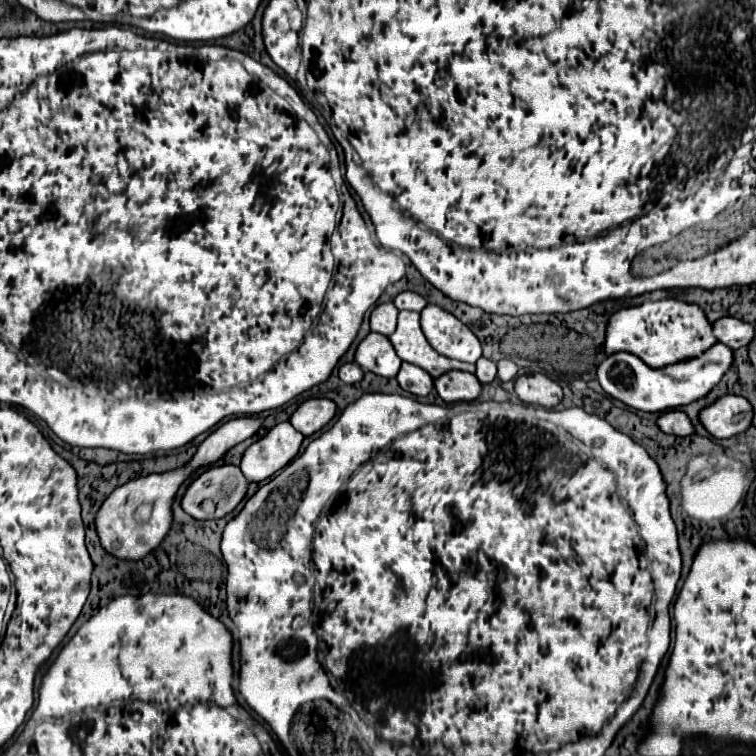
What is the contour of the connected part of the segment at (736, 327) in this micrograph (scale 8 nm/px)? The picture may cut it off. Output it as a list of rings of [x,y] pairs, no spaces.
[[[721,318],[713,324],[713,332],[719,338],[719,342],[727,344],[729,348],[737,350],[741,346],[747,346],[755,338],[755,326],[737,318]]]

